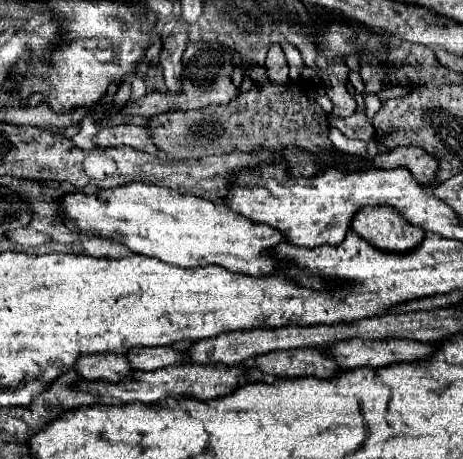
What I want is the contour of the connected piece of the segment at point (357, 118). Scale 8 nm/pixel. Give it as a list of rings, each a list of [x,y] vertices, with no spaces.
[[[355,111],[351,117],[347,119],[339,119],[339,117],[331,117],[331,125],[337,127],[347,139],[361,139],[361,141],[371,141],[375,135],[373,125],[369,123],[369,117],[361,111]]]

